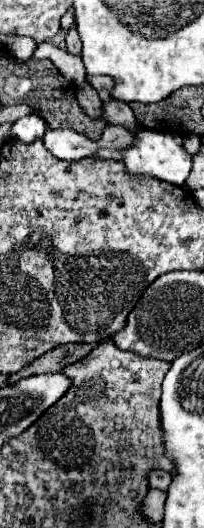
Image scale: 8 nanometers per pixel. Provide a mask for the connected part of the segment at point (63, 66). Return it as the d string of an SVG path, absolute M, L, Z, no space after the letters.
M43 42L39 44L39 48L35 50L33 58L49 58L57 70L71 82L75 82L77 86L81 86L85 82L85 64L81 60L81 56L71 54L67 50L61 50L59 46L51 44L51 42Z

